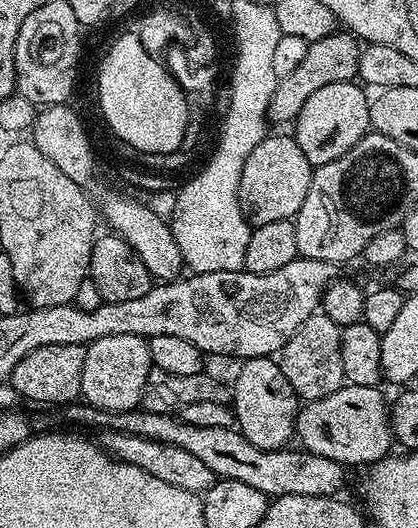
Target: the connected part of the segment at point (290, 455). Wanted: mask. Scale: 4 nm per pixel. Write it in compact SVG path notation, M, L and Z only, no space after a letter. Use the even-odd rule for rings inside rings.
M79 400L66 407L65 413L71 422L79 426L99 426L108 430L125 432L133 436L141 436L149 440L157 440L163 444L177 444L177 448L185 448L192 456L198 456L207 467L213 468L216 479L232 478L241 480L241 484L249 484L257 488L257 492L280 498L286 494L297 496L338 495L339 489L347 482L348 467L340 462L329 460L325 456L309 454L302 448L284 448L282 450L262 450L257 444L249 444L245 436L235 426L229 428L197 428L197 424L185 424L183 419L173 414L149 412L142 408L126 410L114 414L96 406L88 406Z

